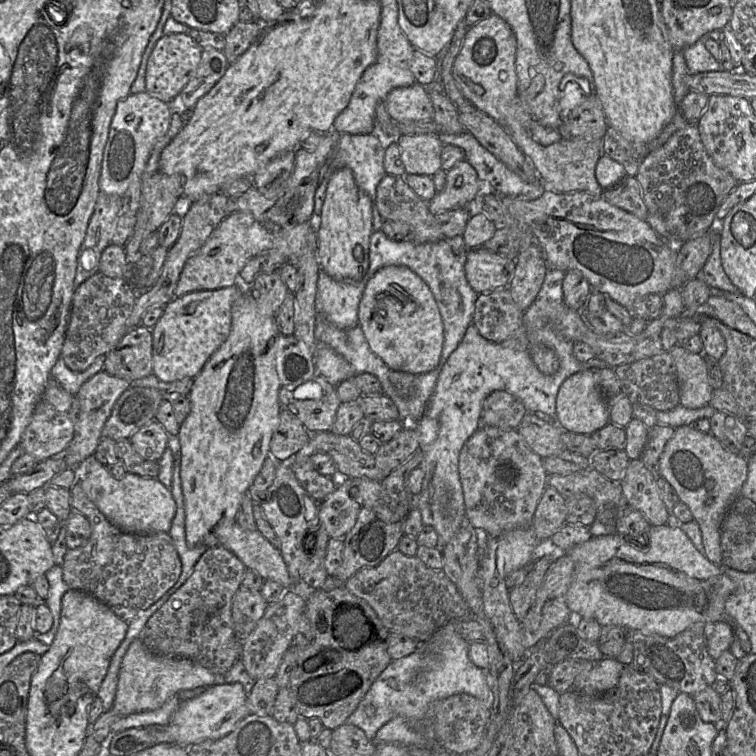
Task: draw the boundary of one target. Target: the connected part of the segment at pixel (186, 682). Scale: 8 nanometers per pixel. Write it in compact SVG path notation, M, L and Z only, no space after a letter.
M136 638L131 642L122 659L113 706L104 712L93 725L90 725L89 735L101 745L105 745L111 736L112 725L120 718L134 713L156 710L180 691L211 687L217 681L218 677L215 674L198 663L185 658L156 655L145 647L140 638Z

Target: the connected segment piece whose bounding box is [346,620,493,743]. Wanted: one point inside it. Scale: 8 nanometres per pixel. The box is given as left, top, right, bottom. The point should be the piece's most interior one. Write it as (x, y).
(441, 667)

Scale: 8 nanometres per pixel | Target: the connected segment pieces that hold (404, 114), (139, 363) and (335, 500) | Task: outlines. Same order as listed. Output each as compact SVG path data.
M415 83L392 89L384 99L386 110L396 123L433 120L434 108L428 87Z
M142 325L129 329L105 356L103 371L113 377L133 382L153 374L151 329Z
M338 478L335 490L318 502L318 519L330 538L344 539L355 525L361 505L350 496L354 478Z

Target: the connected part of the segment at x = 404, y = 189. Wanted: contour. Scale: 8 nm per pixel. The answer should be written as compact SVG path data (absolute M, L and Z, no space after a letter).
M386 174L382 178L377 186L375 205L384 220L407 223L411 230L410 238L415 242L426 243L444 239L436 216L429 209L429 202L419 197L403 176Z

